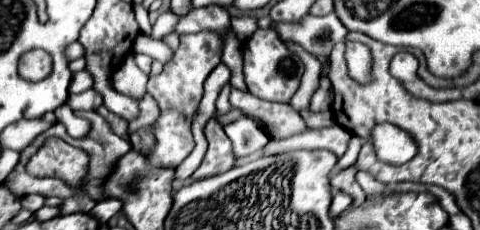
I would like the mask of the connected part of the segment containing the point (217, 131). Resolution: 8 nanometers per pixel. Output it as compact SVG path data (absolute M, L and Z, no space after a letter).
M211 119L207 123L205 135L209 141L209 149L207 149L207 155L205 155L201 167L193 173L193 179L205 179L211 175L225 173L233 167L233 161L235 161L233 151L231 151L231 141L215 119Z

